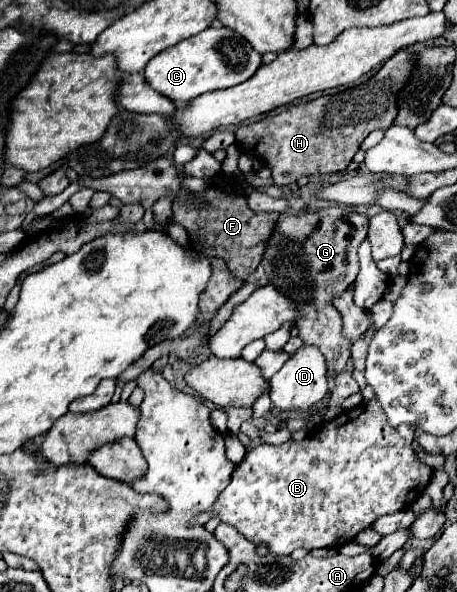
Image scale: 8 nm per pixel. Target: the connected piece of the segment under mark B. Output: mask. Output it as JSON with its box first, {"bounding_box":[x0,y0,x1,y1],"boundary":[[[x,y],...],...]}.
{"bounding_box":[192,400,432,556],"boundary":[[[370,400],[370,402],[362,402],[360,406],[352,408],[352,410],[346,410],[342,412],[338,418],[330,420],[330,422],[324,422],[322,426],[318,426],[316,432],[312,432],[308,438],[300,440],[300,442],[284,442],[280,446],[272,446],[272,444],[260,444],[252,450],[246,452],[244,460],[240,464],[236,464],[236,470],[232,474],[232,482],[226,486],[226,490],[222,490],[216,506],[212,506],[210,512],[204,512],[200,516],[196,516],[192,520],[192,524],[206,524],[210,520],[210,516],[218,514],[222,522],[234,526],[238,532],[242,532],[248,540],[260,544],[260,542],[266,542],[272,550],[272,554],[276,556],[290,556],[296,548],[306,548],[306,550],[312,550],[312,548],[330,548],[330,546],[336,546],[340,548],[342,544],[350,542],[360,530],[364,528],[370,528],[380,516],[386,516],[386,514],[394,514],[394,512],[400,512],[400,510],[408,510],[410,508],[410,502],[414,502],[422,490],[426,488],[426,484],[430,482],[432,478],[432,468],[428,468],[426,464],[418,462],[416,454],[414,454],[414,448],[412,448],[412,442],[414,442],[414,428],[410,426],[398,426],[398,428],[392,428],[388,426],[386,422],[386,414],[384,410],[380,408],[380,404],[376,400]]]}

